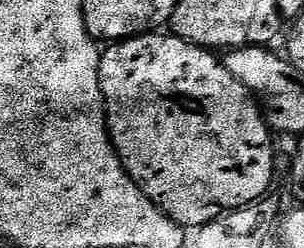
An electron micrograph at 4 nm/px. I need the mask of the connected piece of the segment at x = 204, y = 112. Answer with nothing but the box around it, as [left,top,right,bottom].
[100,32,276,228]

